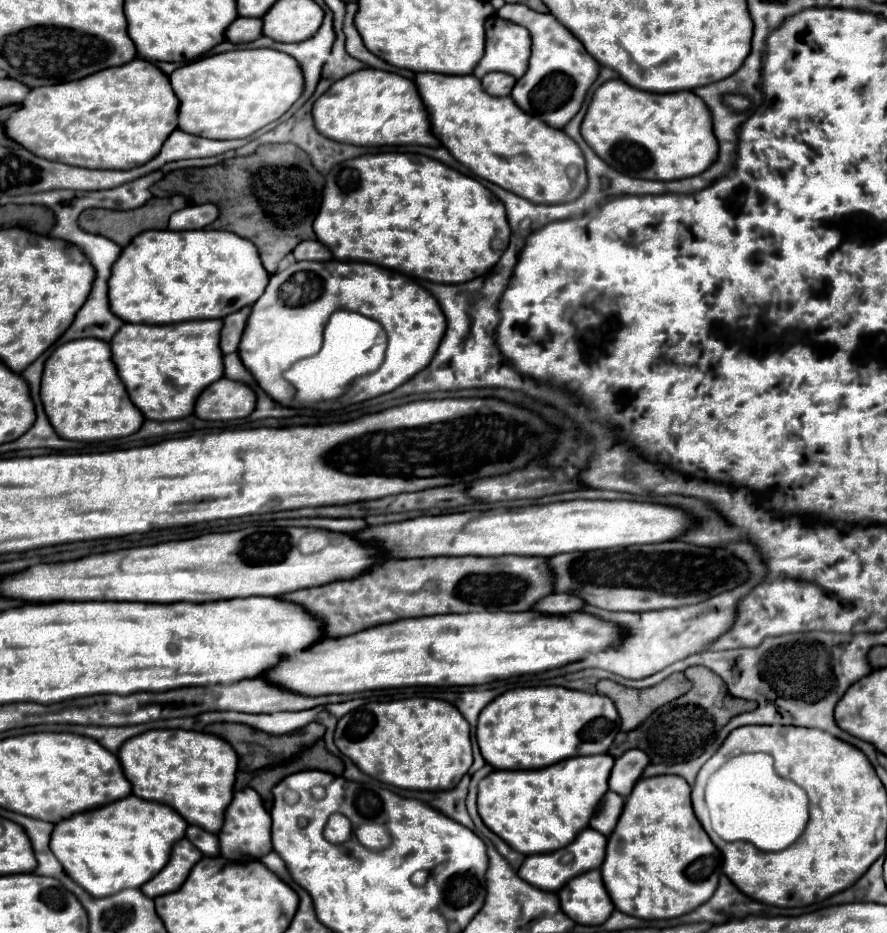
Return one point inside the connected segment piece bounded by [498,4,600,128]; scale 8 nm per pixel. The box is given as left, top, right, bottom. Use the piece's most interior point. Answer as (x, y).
(560, 72)

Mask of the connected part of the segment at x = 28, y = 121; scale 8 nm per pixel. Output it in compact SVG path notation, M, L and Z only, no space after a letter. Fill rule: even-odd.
M136 58L124 66L108 68L88 78L34 88L32 98L6 120L6 134L46 160L80 168L130 170L146 164L156 152L160 152L164 140L178 128L178 106L180 102L172 92L168 76L156 64Z

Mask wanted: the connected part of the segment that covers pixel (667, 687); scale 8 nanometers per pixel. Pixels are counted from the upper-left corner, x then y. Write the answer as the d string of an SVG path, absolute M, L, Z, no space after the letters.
M682 672L672 674L670 678L662 680L660 684L648 688L648 690L630 690L624 688L612 680L600 680L596 684L598 694L608 696L622 718L622 730L630 732L634 730L644 718L648 718L658 706L686 694L690 690L690 682Z

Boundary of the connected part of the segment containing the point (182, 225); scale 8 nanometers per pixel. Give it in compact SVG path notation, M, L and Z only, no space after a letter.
M216 204L186 206L170 216L170 230L200 230L210 226L218 218L220 210Z

